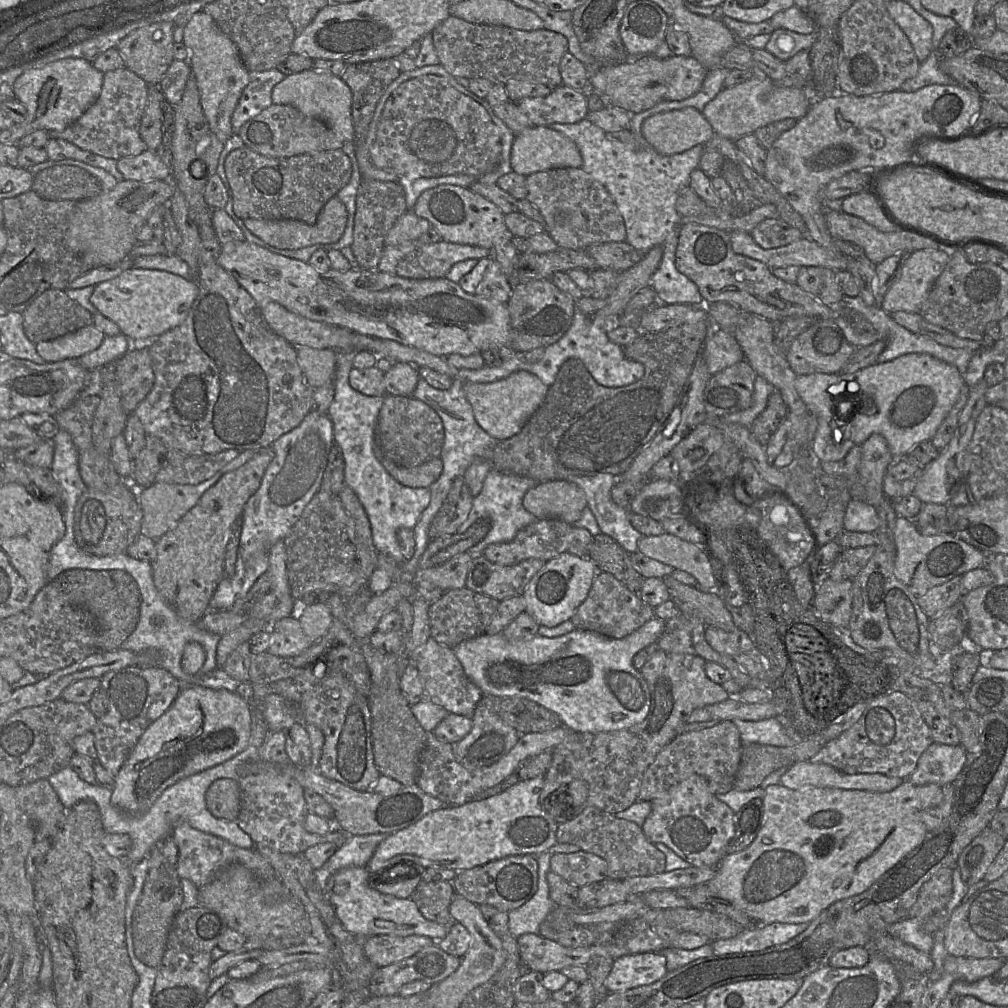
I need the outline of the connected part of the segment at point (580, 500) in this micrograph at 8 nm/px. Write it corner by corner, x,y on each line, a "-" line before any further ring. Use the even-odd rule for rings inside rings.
552,480
539,482
529,489
523,498
523,506
538,519
553,517
574,526
588,502
584,491
575,483
568,480

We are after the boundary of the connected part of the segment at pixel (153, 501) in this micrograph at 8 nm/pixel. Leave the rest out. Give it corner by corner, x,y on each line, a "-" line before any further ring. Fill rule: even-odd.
244,450
240,452
211,478
196,485
155,482
146,488
138,489
138,499
142,511
141,533
152,540
158,540
178,524
180,519
198,502
203,493
213,486
221,476
245,464
255,455
256,451

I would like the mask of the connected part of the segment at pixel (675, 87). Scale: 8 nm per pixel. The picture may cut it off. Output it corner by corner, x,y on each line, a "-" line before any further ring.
673,55
663,59
668,92
665,100
683,100
697,93
708,73
692,55

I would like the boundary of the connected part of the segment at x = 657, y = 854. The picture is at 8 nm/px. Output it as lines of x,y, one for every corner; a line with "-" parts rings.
588,806
572,820
559,824
556,831
557,843
577,845
581,850
593,853
608,864
608,878
623,880
638,876
651,876
666,872
666,856
645,836
642,827
636,823
619,819

